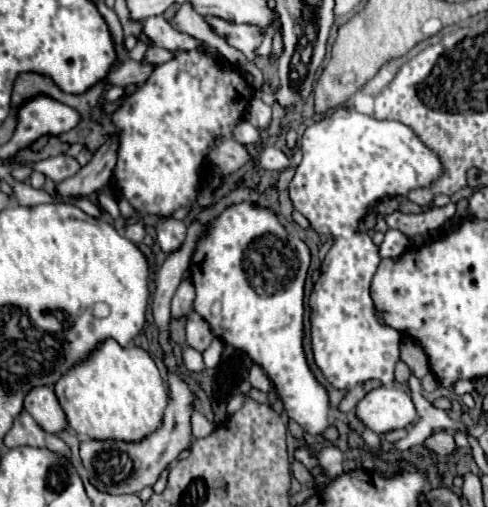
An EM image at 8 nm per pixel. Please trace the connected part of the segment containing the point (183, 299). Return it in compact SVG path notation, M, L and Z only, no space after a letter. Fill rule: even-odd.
M184 280L184 282L178 286L178 290L176 290L174 298L172 298L172 318L180 320L180 318L188 316L188 314L192 312L194 298L196 298L196 294L194 294L192 282L190 282L190 280Z

